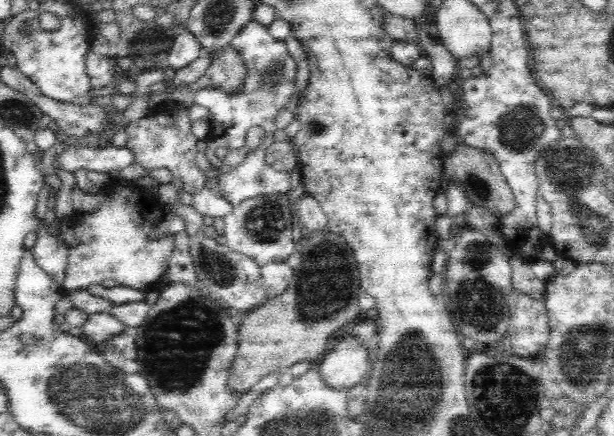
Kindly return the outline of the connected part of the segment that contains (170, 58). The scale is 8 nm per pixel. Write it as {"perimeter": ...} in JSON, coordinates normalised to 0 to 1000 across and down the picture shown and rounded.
{"perimeter":[[[293,64],[280,94],[280,108],[270,131],[267,151],[277,154],[283,163],[295,161],[327,126],[331,126],[331,110],[318,92],[318,83],[303,64]]]}

